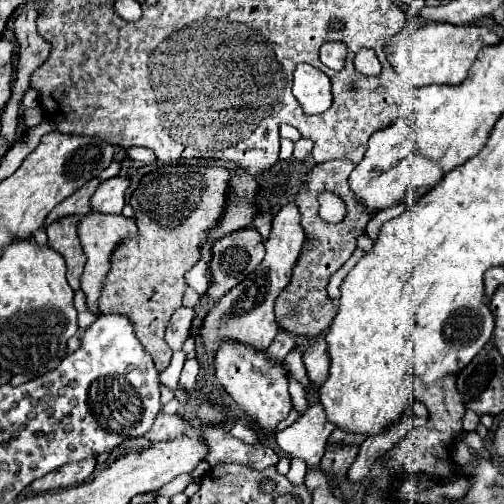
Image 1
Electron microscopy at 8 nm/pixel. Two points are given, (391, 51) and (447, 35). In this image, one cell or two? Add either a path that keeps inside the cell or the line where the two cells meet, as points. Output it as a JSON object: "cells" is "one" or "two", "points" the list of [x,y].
{"cells":"one","points":[[419,45]]}

